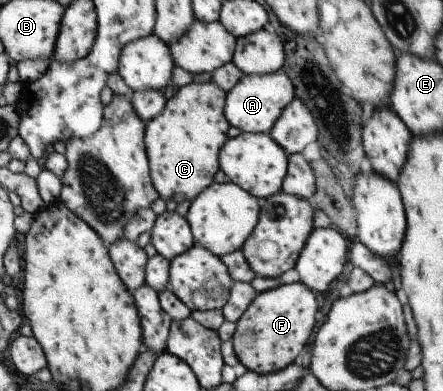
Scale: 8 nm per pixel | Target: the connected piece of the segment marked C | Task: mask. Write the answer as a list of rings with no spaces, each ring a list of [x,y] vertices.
[[[189,83],[166,102],[163,112],[145,127],[145,151],[149,175],[159,198],[176,203],[192,201],[211,183],[220,170],[219,155],[228,141],[230,125],[224,115],[226,92],[210,83]]]

